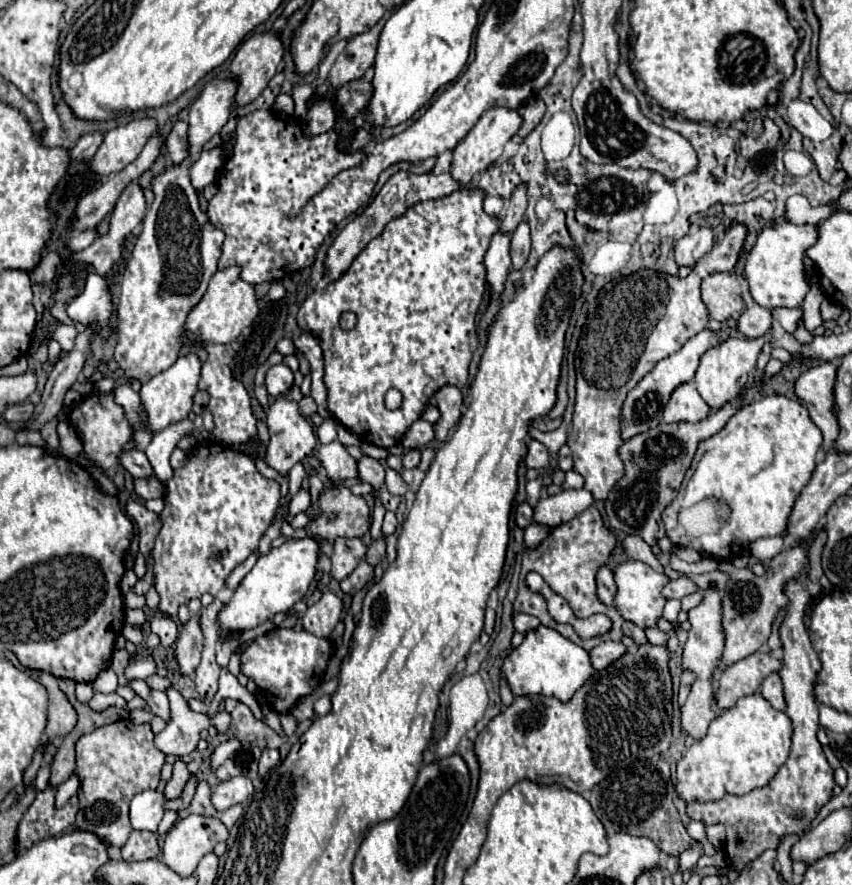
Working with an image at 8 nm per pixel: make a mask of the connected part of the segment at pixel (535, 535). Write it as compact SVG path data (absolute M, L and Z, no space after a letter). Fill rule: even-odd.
M532 524L524 532L524 549L536 547L551 532L550 527L543 524Z

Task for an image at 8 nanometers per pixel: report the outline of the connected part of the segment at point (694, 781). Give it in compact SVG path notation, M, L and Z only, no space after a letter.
M759 693L741 697L709 723L707 735L697 739L677 763L677 793L685 803L719 801L727 793L743 795L773 779L789 757L791 719L771 707Z

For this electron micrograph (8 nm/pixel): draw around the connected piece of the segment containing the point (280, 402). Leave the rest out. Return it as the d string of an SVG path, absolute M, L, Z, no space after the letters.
M279 397L267 411L267 427L269 427L269 445L265 449L265 465L275 469L281 477L287 477L291 467L305 461L305 457L315 449L317 445L317 437L315 437L315 429L313 425L301 417L299 407L295 401L287 401L283 397Z

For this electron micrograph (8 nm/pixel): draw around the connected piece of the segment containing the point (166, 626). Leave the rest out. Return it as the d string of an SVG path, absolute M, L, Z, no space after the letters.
M155 613L149 625L151 625L151 633L155 633L159 637L163 647L171 647L175 643L179 631L177 631L177 625L173 623L173 619L169 619L161 613Z

